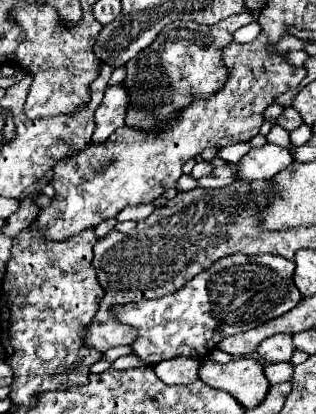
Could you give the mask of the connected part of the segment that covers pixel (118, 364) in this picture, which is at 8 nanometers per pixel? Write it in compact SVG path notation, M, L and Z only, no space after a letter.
M129 354L129 356L121 356L121 358L117 358L117 360L111 364L113 370L129 370L129 368L133 368L133 366L141 366L139 358L133 356L133 354Z

